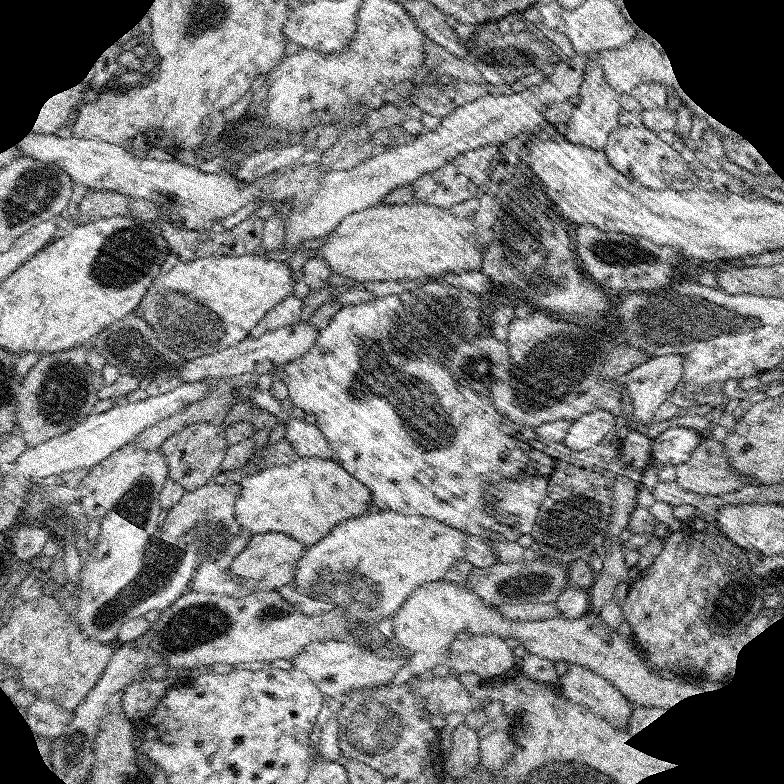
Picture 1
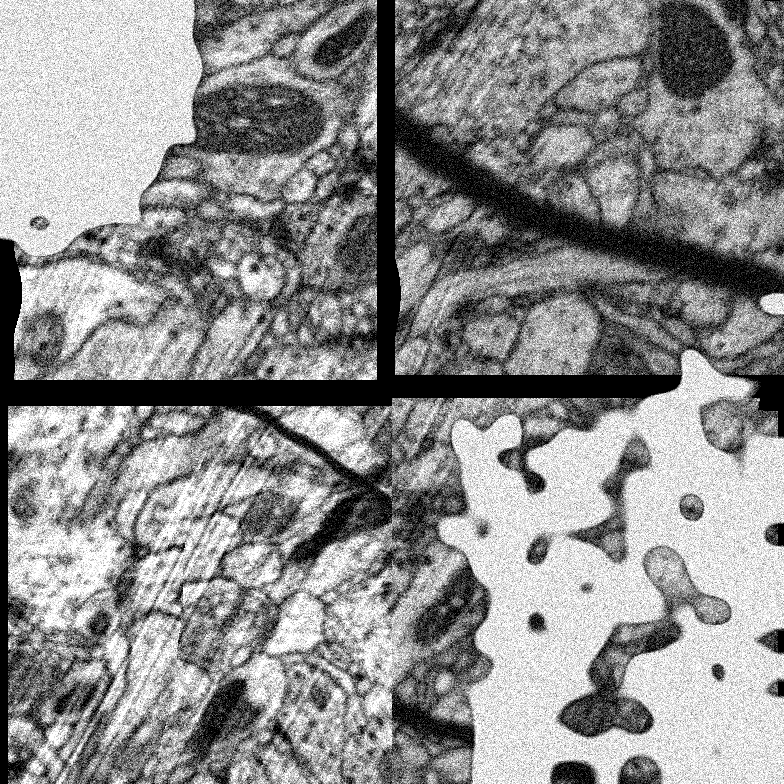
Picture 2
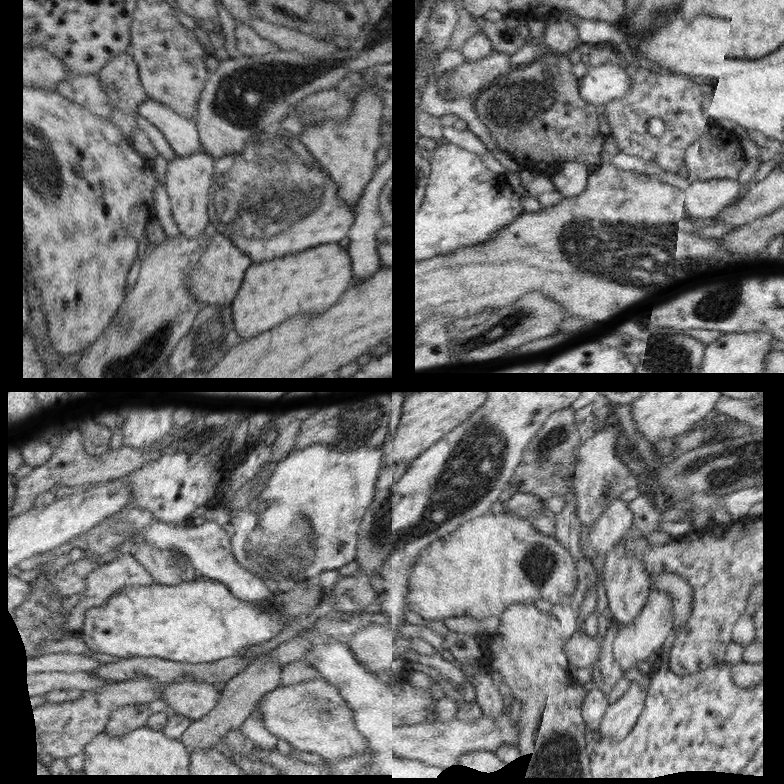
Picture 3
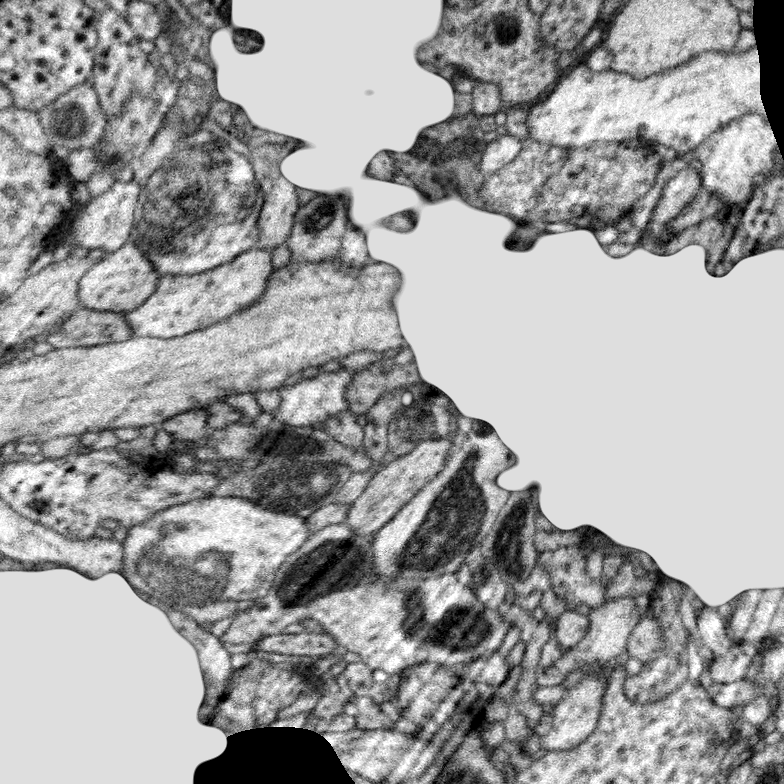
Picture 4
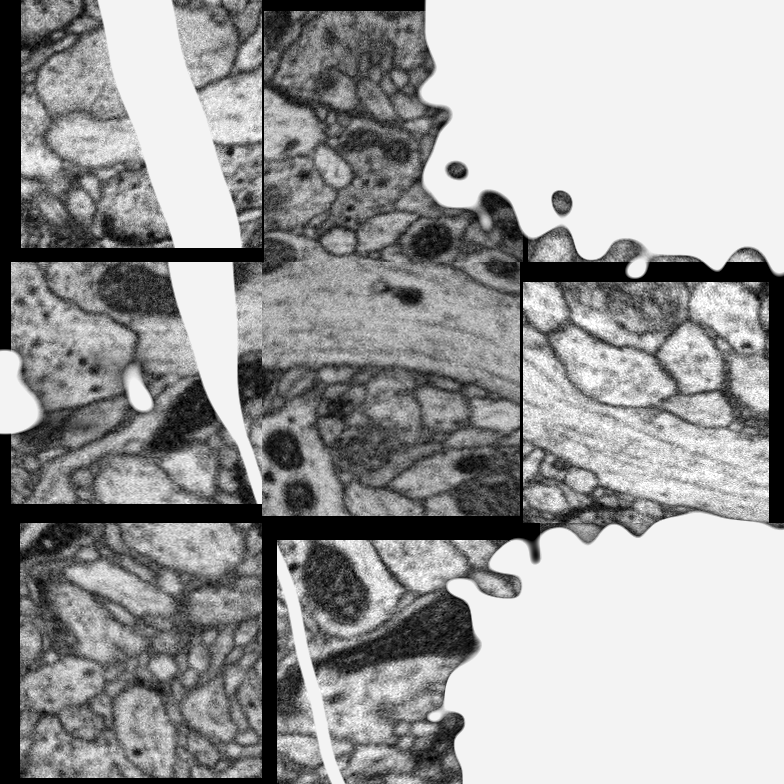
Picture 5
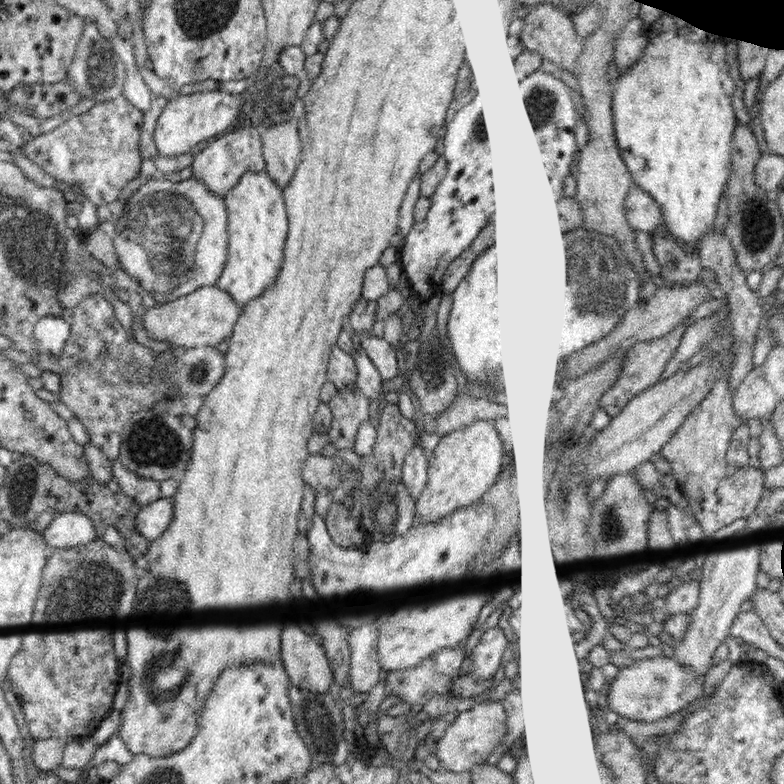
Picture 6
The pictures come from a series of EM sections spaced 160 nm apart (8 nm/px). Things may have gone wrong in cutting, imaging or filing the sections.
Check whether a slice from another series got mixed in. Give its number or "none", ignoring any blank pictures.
none

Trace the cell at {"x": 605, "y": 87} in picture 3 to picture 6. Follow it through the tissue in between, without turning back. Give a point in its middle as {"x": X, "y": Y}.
{"x": 73, "y": 529}

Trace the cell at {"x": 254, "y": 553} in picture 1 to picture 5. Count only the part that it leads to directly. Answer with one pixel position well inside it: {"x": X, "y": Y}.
{"x": 689, "y": 356}

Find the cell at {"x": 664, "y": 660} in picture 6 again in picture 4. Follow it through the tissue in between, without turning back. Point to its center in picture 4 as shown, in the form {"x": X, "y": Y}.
{"x": 575, "y": 717}

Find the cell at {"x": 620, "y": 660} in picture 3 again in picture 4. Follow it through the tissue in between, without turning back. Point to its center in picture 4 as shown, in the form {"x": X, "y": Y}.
{"x": 608, "y": 625}

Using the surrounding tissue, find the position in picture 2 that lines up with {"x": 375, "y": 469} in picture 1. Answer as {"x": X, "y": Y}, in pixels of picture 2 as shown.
{"x": 106, "y": 528}

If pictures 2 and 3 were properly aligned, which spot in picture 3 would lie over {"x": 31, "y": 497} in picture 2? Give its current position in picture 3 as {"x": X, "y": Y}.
{"x": 465, "y": 302}

